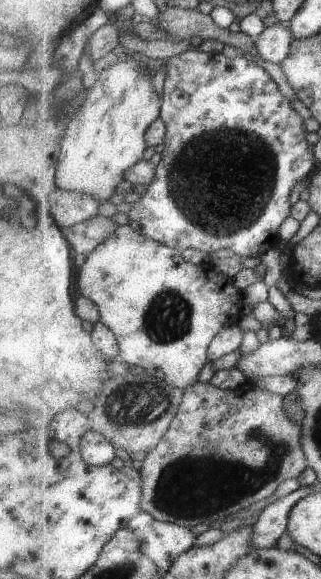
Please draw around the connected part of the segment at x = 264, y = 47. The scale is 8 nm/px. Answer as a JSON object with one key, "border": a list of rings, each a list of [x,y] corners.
{"border":[[[287,23],[269,26],[257,40],[257,50],[266,60],[282,64],[292,52],[295,34]]]}

